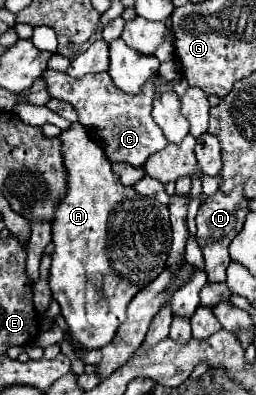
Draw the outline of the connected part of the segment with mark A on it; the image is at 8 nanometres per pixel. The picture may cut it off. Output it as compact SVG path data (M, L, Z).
M80 123L62 131L60 141L68 171L68 193L52 221L56 249L50 267L50 287L60 303L70 337L74 337L72 345L78 345L78 349L100 349L114 339L132 297L164 271L172 229L168 209L124 187L114 177L102 147L90 139Z

